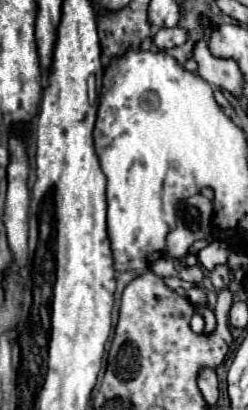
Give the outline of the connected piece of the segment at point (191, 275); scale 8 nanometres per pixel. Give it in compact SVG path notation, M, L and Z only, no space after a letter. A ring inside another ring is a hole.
M199 265L192 267L183 266L182 271L180 271L180 278L184 281L199 285L204 278L204 274Z

